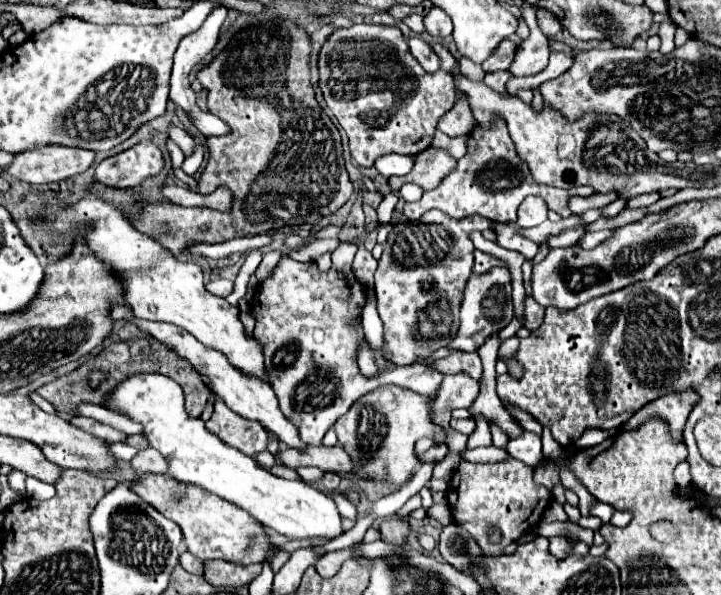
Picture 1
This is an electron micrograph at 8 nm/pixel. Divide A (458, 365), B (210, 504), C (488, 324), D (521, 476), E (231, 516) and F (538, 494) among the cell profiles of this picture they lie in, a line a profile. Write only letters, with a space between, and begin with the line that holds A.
A
B E
C
D F

